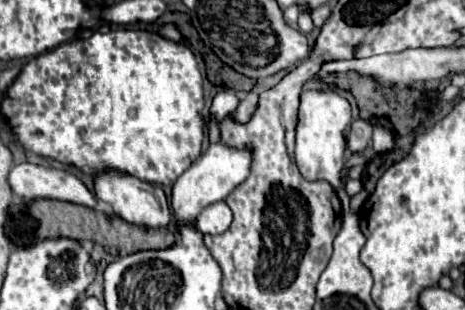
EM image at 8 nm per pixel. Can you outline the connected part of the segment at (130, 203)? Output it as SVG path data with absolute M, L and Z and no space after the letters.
M109 169L93 177L93 189L98 199L97 208L108 216L117 216L143 227L165 227L171 221L171 207L159 185L151 185L133 175Z

